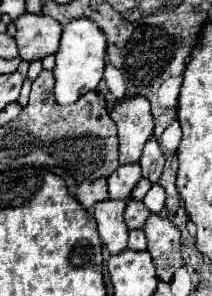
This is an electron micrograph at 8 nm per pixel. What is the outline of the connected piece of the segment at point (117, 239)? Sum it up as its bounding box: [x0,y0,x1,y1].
[94,201,128,253]

